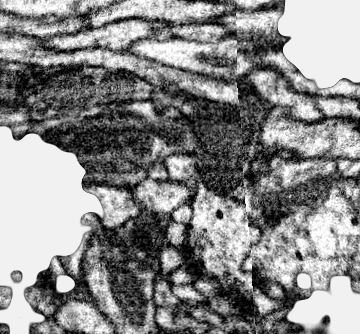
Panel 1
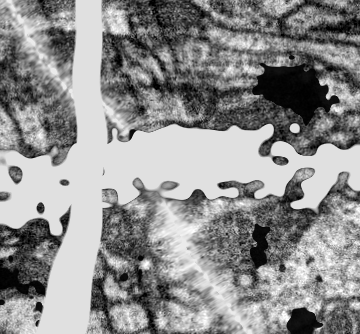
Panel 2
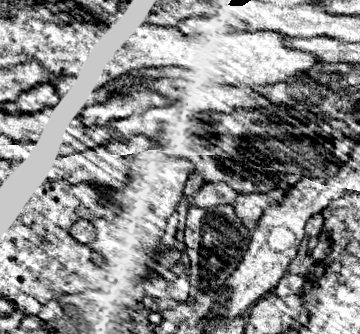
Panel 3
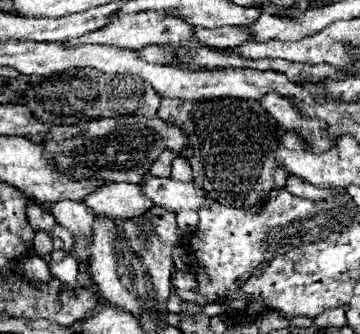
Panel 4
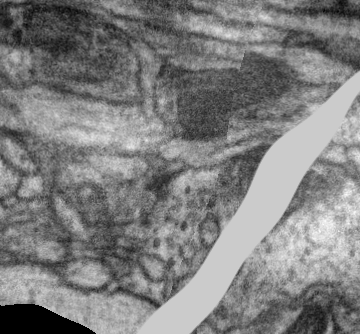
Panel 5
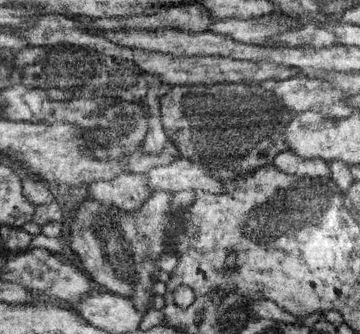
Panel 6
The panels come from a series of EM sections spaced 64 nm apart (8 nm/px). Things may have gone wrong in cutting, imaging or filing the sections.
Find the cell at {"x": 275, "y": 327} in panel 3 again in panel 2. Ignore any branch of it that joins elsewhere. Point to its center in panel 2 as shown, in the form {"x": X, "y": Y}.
{"x": 131, "y": 318}

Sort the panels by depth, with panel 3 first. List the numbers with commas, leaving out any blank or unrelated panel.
3, 1, 4, 6, 5, 2

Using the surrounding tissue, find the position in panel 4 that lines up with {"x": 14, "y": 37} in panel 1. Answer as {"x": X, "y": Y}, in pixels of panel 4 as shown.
{"x": 8, "y": 41}

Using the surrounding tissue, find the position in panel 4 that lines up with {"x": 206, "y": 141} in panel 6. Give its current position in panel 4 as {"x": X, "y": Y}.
{"x": 214, "y": 159}

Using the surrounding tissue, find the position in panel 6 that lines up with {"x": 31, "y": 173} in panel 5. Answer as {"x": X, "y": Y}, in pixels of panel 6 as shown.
{"x": 48, "y": 203}

